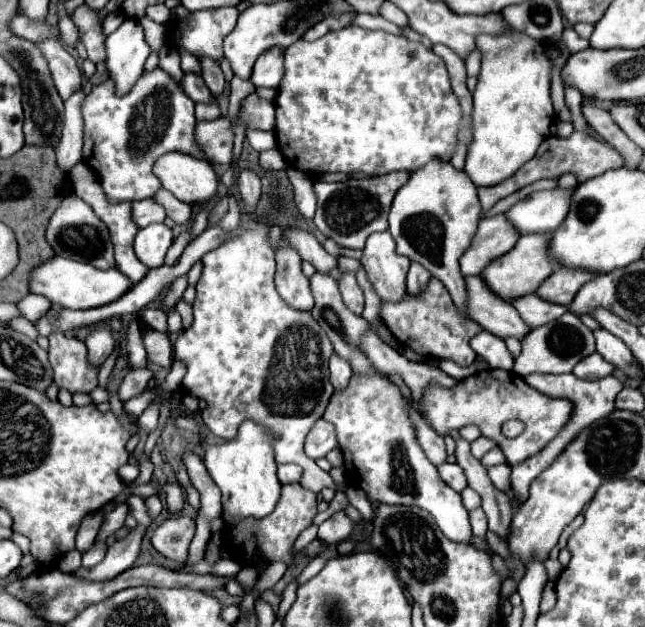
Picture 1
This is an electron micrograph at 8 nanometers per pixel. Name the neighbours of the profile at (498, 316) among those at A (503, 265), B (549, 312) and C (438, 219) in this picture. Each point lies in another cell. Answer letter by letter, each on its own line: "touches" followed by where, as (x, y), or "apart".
A: touches (492, 291)
B: touches (520, 316)
C: touches (467, 299)

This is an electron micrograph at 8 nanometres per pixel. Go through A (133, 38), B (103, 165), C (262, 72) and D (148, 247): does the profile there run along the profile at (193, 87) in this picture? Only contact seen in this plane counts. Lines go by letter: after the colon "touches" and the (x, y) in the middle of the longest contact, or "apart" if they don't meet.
A: apart
B: touches (187, 95)
C: apart
D: apart

